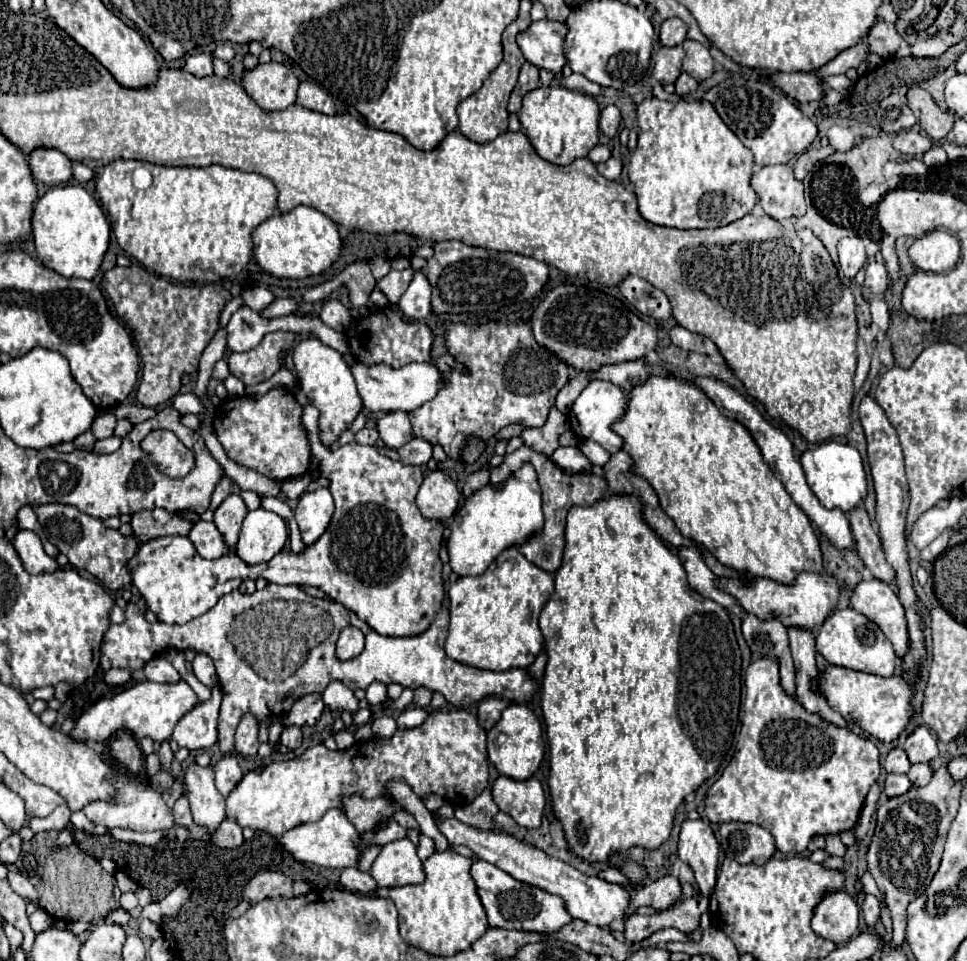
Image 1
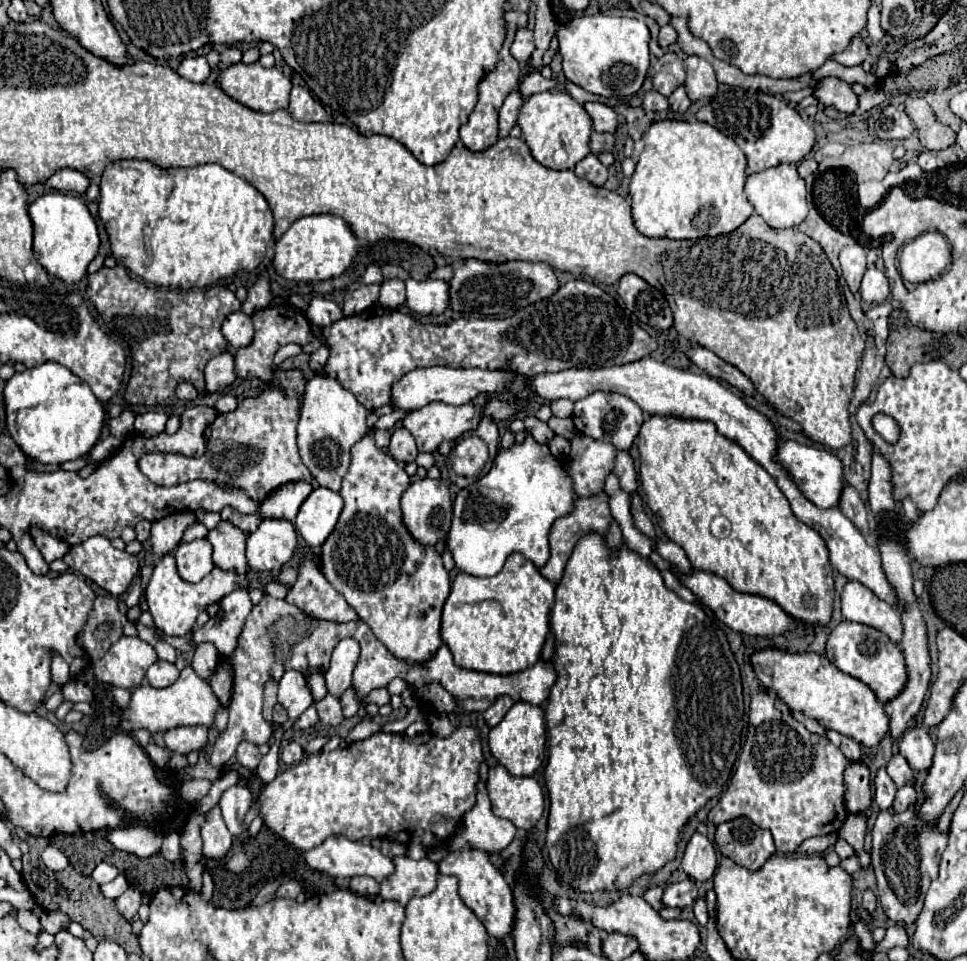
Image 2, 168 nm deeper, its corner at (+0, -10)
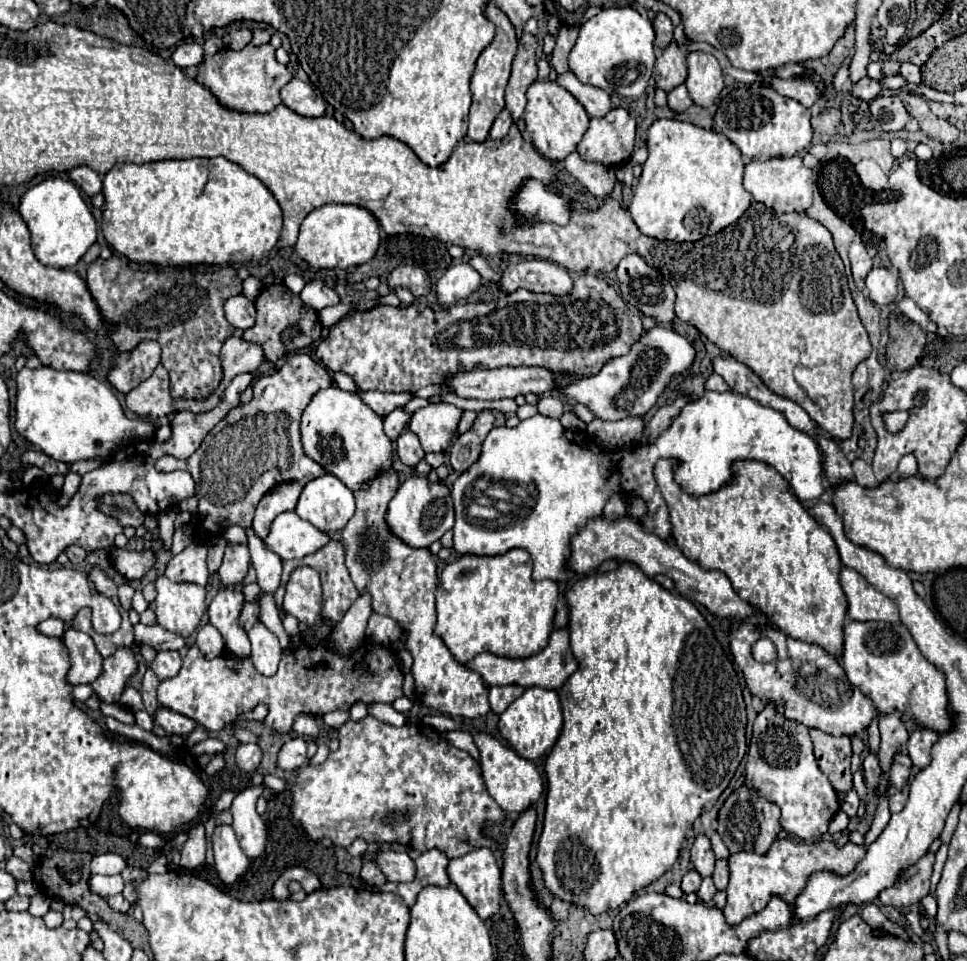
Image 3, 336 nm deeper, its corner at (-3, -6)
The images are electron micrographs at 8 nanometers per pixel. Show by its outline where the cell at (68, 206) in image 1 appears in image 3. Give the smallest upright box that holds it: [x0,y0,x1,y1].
[18,177,96,267]

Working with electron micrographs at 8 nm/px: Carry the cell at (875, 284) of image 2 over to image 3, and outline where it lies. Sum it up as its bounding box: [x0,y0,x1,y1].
[866,267,898,305]

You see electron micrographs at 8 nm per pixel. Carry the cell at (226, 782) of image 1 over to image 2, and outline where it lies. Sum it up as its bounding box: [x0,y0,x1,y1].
[219,785,253,839]

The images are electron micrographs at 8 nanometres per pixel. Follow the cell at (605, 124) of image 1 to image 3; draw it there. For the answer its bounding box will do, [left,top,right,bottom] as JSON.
[556,71,612,117]

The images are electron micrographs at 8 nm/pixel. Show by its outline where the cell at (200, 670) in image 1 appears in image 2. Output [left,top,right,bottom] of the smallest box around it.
[191,643,219,681]

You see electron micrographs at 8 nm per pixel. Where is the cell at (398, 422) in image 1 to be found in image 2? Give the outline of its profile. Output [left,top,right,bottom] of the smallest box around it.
[389,427,419,463]

